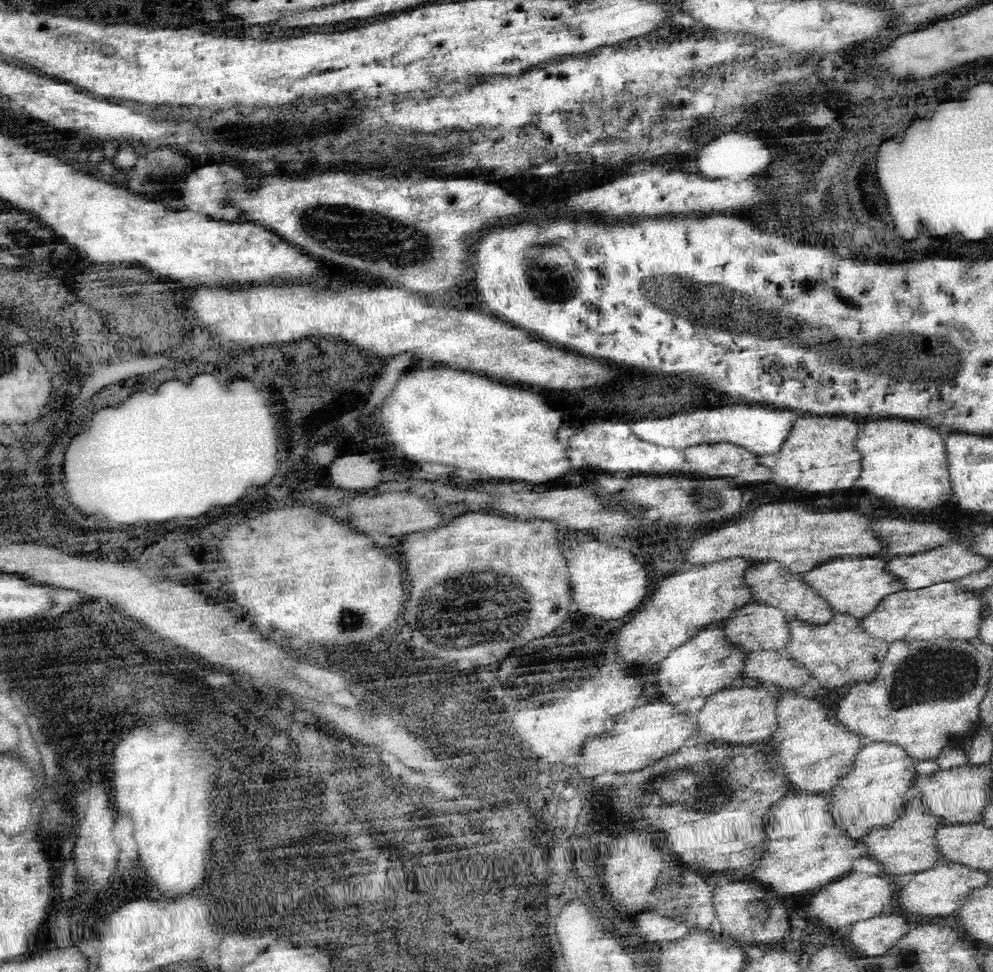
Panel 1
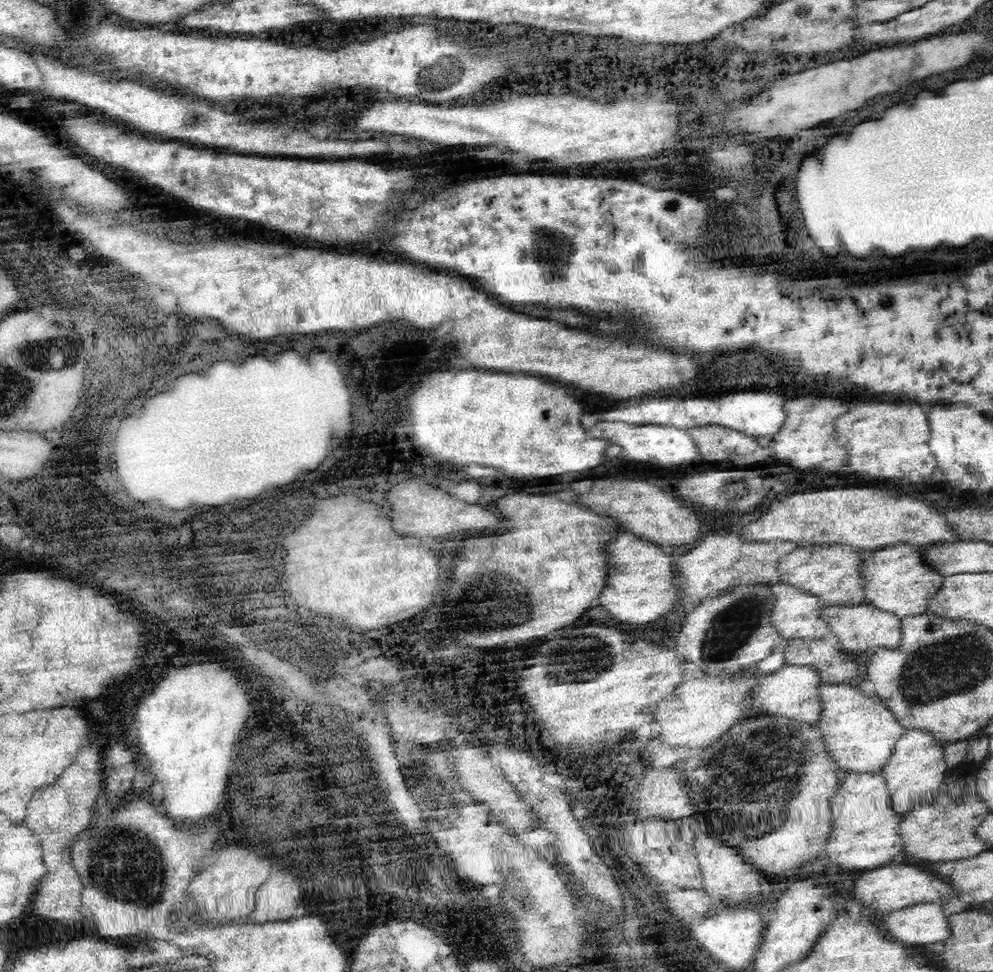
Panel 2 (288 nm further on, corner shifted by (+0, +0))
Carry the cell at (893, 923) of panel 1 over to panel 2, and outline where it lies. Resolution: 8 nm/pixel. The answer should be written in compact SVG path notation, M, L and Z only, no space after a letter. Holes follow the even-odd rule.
M942 902L914 904L904 910L896 910L884 916L882 928L890 938L906 946L932 944L948 936L948 922Z

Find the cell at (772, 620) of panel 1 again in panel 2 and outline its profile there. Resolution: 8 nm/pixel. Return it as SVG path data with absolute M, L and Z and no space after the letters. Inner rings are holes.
M780 582L770 586L770 594L774 600L770 622L780 640L822 640L830 634L818 616L824 608L820 600Z

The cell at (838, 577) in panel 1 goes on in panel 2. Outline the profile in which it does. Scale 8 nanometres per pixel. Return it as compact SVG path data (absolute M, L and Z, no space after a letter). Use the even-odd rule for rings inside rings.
M896 544L892 548L870 552L860 562L862 564L856 568L856 572L862 584L864 604L870 604L878 612L888 612L900 620L924 614L926 612L924 604L928 596L932 596L940 582L944 580L926 566L926 562L920 558L920 548L908 544Z

